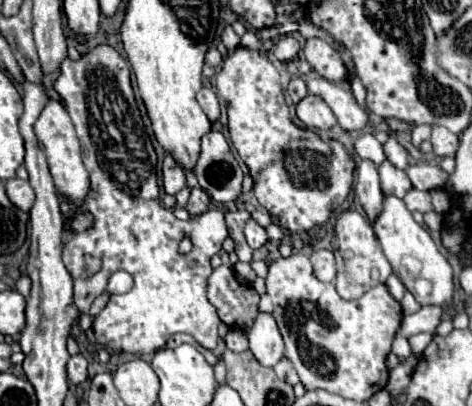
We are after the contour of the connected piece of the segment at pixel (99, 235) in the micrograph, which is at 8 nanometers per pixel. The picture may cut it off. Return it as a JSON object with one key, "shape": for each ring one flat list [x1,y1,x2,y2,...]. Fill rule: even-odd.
{"shape":[[99,44,99,46,91,48,87,54,83,54,77,62,73,62,71,58,65,58,59,68,61,68,61,72,59,72,59,78,57,78,57,82,55,82,55,88,57,88,57,94,61,96,61,100,65,102,65,108,67,108,67,112,69,112,73,124,75,124,75,132,77,132,77,136,79,136,79,140,81,140,83,164,85,164,87,172,89,172,89,178,91,178,91,188,89,188,89,192,87,192,87,196,83,198,81,204,73,204,67,196,61,196,61,212,63,212,65,218,75,218,77,214,91,214,91,218,93,218,93,220,91,220,91,226,89,226,87,230,75,232,73,228,67,228,67,230,65,230,65,236,63,236,63,262,65,262,65,268,69,270,69,274,73,276,73,282,75,282,75,306,77,306,79,314,87,314,87,312,89,312,93,300,105,290,107,280,109,280,109,276,111,276,113,272,117,272,117,270,127,270,127,272,133,276,133,280,135,280,135,282,133,282,133,288,131,288,127,294,111,296,109,302,107,302,107,306,101,310,101,314,99,314,99,316,95,318,95,322,93,322,95,342,97,342,99,346,103,346,103,348,107,348,107,350,127,352,127,354,133,354,133,356,149,356,149,354,153,354,155,350,163,348,173,334,185,332,185,334,191,334,191,336,193,336,201,346,205,346,207,350,213,350,213,348,217,346,217,340,219,340,217,326,219,326,221,320,219,320,219,316,217,316,215,306,213,306,213,304,209,302,209,298,207,298,207,280,209,280,209,276,211,276,211,272,213,272,209,260,211,260,211,256,215,256,215,254,221,250,223,240,229,236,227,226,225,226,223,212,221,212,221,210,207,210,205,214,199,214,199,216,183,222,183,220,177,220,175,214,173,214,169,208,163,208,163,206,161,206,161,200,159,200,159,184,157,184,157,154,155,154,155,148,153,148,153,144,151,144,149,134,145,132,143,118,141,118,141,112,139,112,139,108,137,108,137,102,135,102,135,94,133,94,133,88,131,88,131,72,129,72,129,66,127,66,127,62,123,60,123,56,117,54,117,50,115,50,113,46,109,46,109,44],[185,234,191,236,193,250,191,250,189,254,179,254,179,252,177,252,177,246,179,246,179,242,181,242,181,238,183,238],[87,258,99,260,99,268,89,270,89,264,87,264,89,260,87,260]]}

